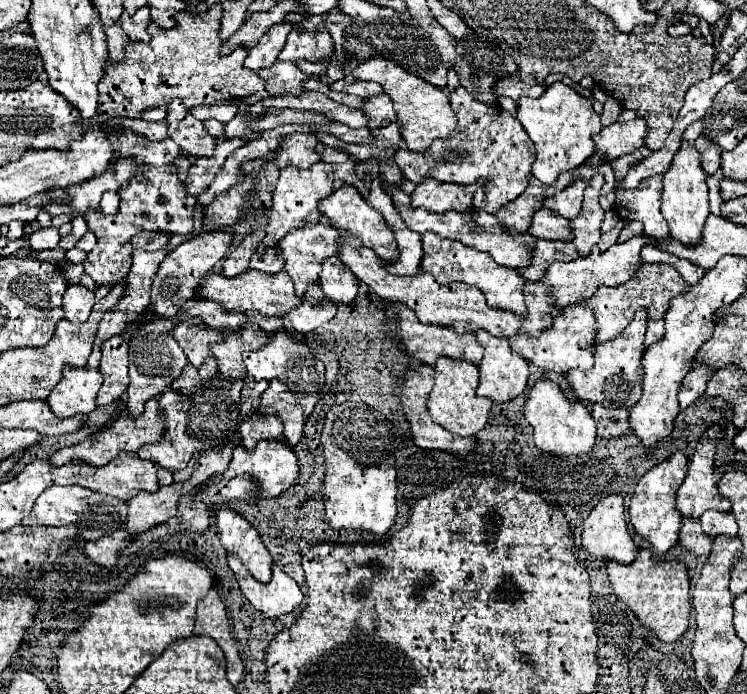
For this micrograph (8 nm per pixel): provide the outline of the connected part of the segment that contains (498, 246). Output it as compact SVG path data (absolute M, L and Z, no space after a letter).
M388 187L388 191L392 193L392 201L394 201L396 209L400 211L404 223L412 231L418 231L418 233L432 231L432 233L436 233L440 237L456 239L456 241L462 241L464 245L470 245L474 249L488 251L492 255L492 259L498 265L504 265L504 267L516 269L516 267L530 265L530 255L532 255L534 243L536 243L536 237L532 237L530 233L508 233L508 231L502 231L502 227L496 221L496 217L486 213L486 211L476 211L476 215L470 217L468 213L442 213L442 215L438 215L438 213L428 213L426 209L412 209L410 203L406 203L406 193L402 189Z

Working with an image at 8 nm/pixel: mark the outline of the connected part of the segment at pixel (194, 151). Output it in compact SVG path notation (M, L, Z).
M184 103L168 105L166 113L168 137L192 157L212 157L214 137L206 131L204 123L198 121Z

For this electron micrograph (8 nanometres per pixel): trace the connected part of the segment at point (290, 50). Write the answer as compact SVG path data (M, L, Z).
M320 27L318 31L292 29L284 49L278 55L278 61L288 63L296 63L300 59L326 61L332 55L334 55L334 41L324 27Z

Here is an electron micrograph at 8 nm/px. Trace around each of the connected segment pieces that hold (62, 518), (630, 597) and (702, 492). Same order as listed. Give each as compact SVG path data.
M66 485L66 487L48 487L34 503L34 507L30 515L22 520L24 526L49 526L62 527L62 525L70 525L70 523L82 523L86 517L86 527L82 529L82 537L92 541L92 539L100 539L108 533L114 533L116 529L122 527L122 523L126 521L126 503L122 499L110 497L110 495L102 495L102 493L94 493L86 487L78 487L78 485Z
M642 549L630 565L608 561L608 579L620 603L632 610L638 621L650 629L660 641L674 643L686 633L690 617L690 581L682 561L654 559L648 549Z
M700 441L694 455L688 459L688 473L686 473L684 485L678 489L676 509L680 511L682 517L700 519L704 511L718 509L718 499L722 499L722 495L718 493L718 487L714 481L714 441Z

